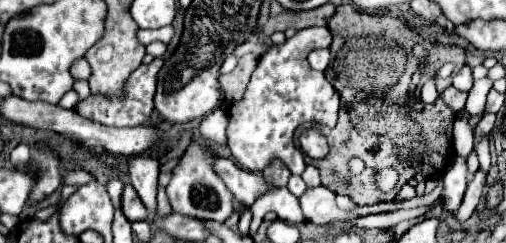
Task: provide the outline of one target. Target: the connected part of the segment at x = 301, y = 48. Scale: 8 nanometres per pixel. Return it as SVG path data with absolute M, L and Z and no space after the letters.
M303 28L283 44L271 46L259 58L243 100L229 108L229 150L243 170L263 172L273 160L281 160L291 174L303 174L305 158L301 150L295 148L293 137L297 126L311 122L335 128L339 94L324 72L312 69L307 60L311 50L329 46L331 32L327 28Z

